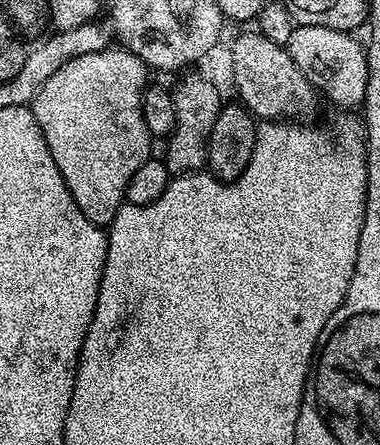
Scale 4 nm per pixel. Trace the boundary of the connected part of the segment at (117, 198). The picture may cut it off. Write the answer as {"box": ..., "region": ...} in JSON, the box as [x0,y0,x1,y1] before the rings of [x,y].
{"box":[30,47,154,227],"region":[[[109,47],[94,54],[80,55],[63,64],[42,84],[30,104],[32,117],[46,139],[50,155],[54,155],[54,163],[58,163],[58,171],[70,195],[74,195],[74,203],[78,203],[82,215],[86,215],[90,223],[101,227],[112,224],[120,206],[125,204],[124,192],[134,171],[153,156],[154,138],[142,115],[144,91],[150,85],[148,74],[150,69],[143,59],[123,47]]]}

